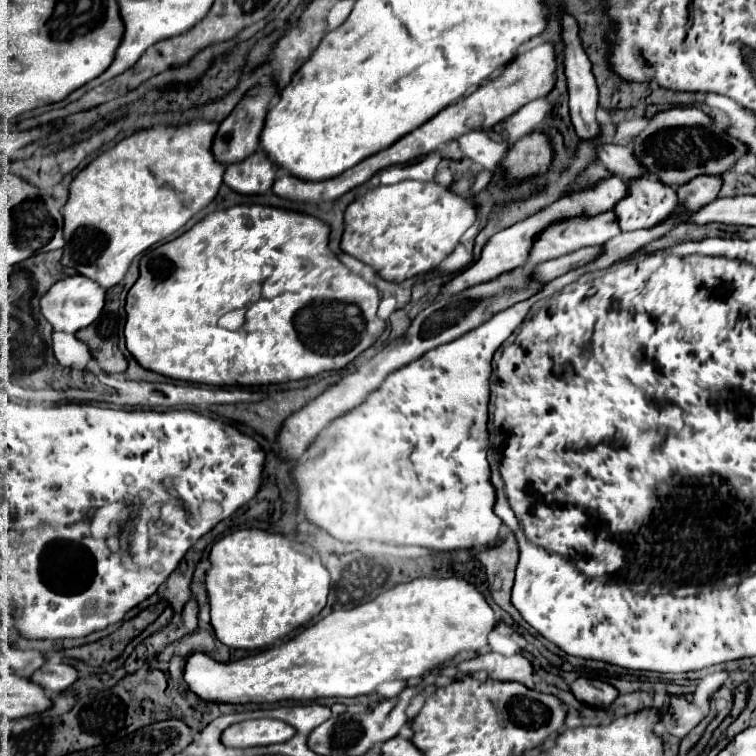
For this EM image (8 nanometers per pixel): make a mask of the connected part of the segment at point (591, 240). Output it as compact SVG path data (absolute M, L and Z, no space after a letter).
M613 209L605 211L605 213L599 213L599 215L593 215L593 217L573 217L573 219L561 219L559 223L551 223L547 225L543 231L539 231L539 235L533 239L533 247L529 251L529 259L527 263L529 265L539 265L547 259L557 259L561 255L567 255L571 251L577 251L581 247L589 247L589 245L603 245L607 243L611 237L619 235L619 225L617 225L617 219L615 219L615 213Z

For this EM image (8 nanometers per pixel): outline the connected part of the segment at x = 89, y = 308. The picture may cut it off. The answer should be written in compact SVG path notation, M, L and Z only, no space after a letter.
M73 275L59 279L39 301L41 305L41 315L55 327L53 331L63 331L63 333L77 333L79 329L91 325L99 315L105 305L105 289L99 287L97 283L91 283L91 279L83 275Z

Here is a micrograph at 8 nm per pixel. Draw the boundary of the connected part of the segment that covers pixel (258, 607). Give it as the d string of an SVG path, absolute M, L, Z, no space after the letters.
M259 529L237 531L223 537L211 549L211 571L205 577L209 605L211 605L211 625L217 639L231 649L265 649L275 645L279 639L295 631L297 627L309 623L321 613L329 595L329 571L323 567L319 555L313 553L309 545L297 543L277 533L267 533Z

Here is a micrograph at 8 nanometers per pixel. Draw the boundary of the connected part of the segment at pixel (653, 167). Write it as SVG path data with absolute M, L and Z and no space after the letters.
M671 107L655 113L649 121L647 127L635 135L633 139L633 155L641 163L641 167L657 177L661 183L667 185L683 185L689 183L697 175L711 175L711 177L723 177L727 171L735 167L735 163L747 155L747 145L729 133L715 133L709 129L709 117L697 109L697 107Z

